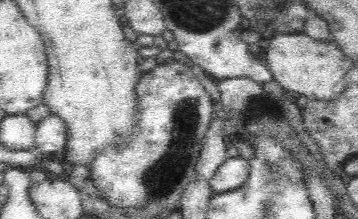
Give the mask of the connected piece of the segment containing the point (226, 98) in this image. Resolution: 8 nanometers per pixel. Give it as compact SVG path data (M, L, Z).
M247 77L223 79L219 81L217 87L220 92L218 108L230 112L231 117L223 121L223 127L221 127L223 137L231 133L238 133L238 123L243 121L243 113L247 111L250 101L265 94L264 88L262 84Z

